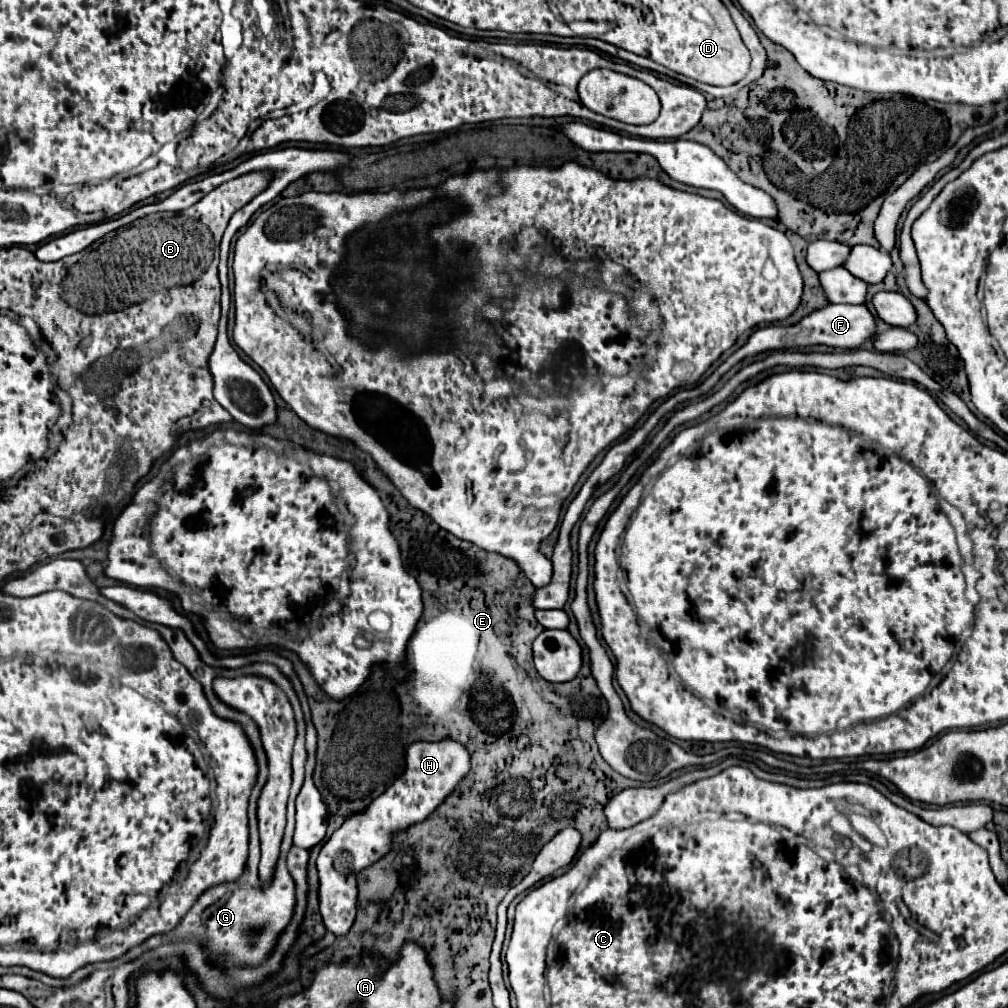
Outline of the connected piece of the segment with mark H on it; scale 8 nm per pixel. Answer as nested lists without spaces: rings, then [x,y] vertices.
[[[440,741],[440,743],[412,743],[406,751],[406,771],[378,797],[370,803],[370,807],[358,815],[352,815],[342,823],[338,831],[324,843],[320,855],[316,859],[318,869],[318,899],[320,899],[320,915],[324,919],[326,929],[334,935],[346,935],[356,917],[356,873],[370,863],[376,863],[390,851],[392,837],[396,831],[402,831],[422,819],[426,819],[450,791],[466,777],[470,771],[468,751],[464,745],[456,741]]]

